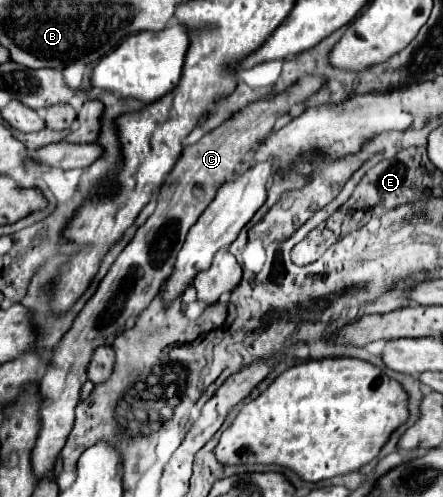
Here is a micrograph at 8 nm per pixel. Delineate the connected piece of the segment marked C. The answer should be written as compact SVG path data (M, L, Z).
M303 76L283 92L273 92L269 100L257 100L239 112L235 112L229 120L225 120L215 130L207 132L199 142L187 146L177 160L175 168L167 174L163 188L159 192L159 202L155 212L139 226L135 238L125 246L119 254L107 276L99 282L95 294L83 306L79 316L75 318L69 332L61 338L61 342L53 350L51 364L47 368L47 376L41 380L43 398L51 398L51 406L41 410L43 426L33 448L33 470L37 480L49 476L53 472L55 460L65 446L71 426L75 422L75 406L79 402L81 376L87 372L91 356L99 346L111 346L113 340L127 328L133 328L137 314L143 312L151 300L159 294L163 280L171 274L177 252L181 250L189 228L197 222L201 212L207 208L217 188L233 176L233 170L247 158L247 154L257 146L265 136L271 134L275 122L281 116L295 112L309 96L317 94L325 86L325 78L321 76Z

